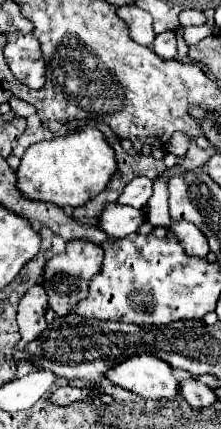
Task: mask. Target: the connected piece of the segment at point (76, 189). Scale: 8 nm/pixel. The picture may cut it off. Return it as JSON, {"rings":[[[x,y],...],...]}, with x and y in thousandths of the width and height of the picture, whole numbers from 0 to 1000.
{"rings":[[[357,296],[276,319],[140,338],[95,366],[95,385],[77,394],[77,436],[131,464],[222,469],[285,487],[330,487],[448,455],[493,431],[520,399],[529,366],[466,305],[430,296]]]}

